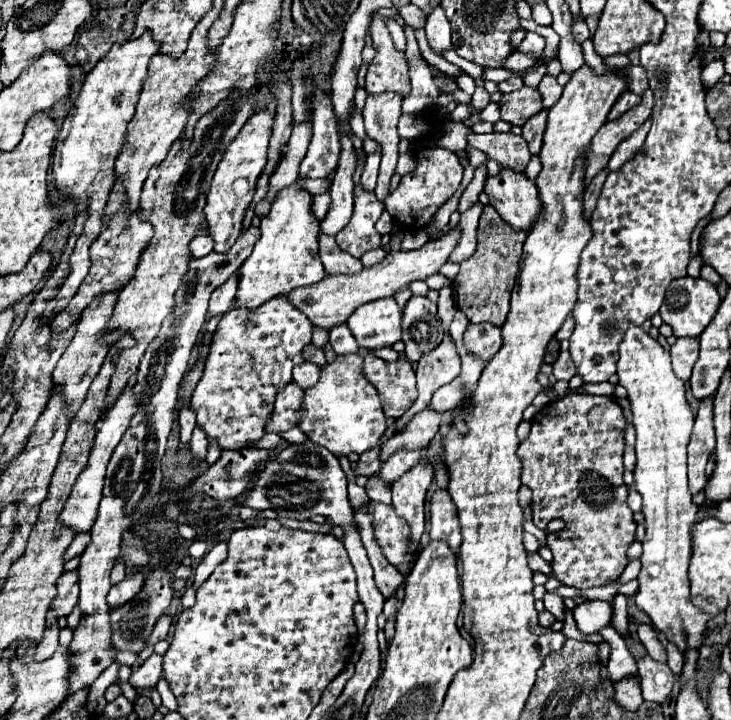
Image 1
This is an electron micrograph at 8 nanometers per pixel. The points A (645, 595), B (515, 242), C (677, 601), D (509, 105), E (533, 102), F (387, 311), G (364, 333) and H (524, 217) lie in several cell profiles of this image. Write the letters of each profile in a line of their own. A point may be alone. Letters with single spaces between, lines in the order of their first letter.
A C
B
D E
F G
H

